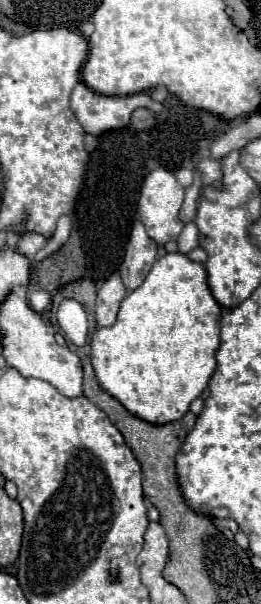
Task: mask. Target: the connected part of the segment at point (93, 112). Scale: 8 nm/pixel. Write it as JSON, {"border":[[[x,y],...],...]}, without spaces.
{"border":[[[78,83],[74,87],[70,107],[84,131],[90,135],[102,135],[106,131],[126,127],[132,111],[138,107],[146,107],[154,113],[164,113],[164,107],[160,103],[154,103],[148,93],[128,97],[106,97],[94,93],[84,83]]]}

